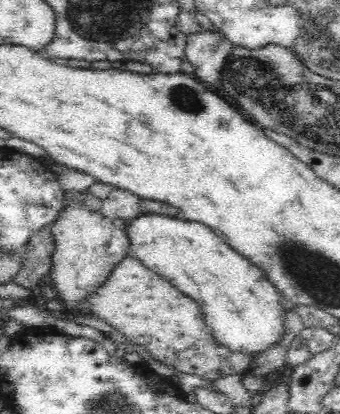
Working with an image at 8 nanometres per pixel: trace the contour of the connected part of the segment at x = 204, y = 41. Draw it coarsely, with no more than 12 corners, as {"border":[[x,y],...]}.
{"border":[[223,34],[187,36],[185,56],[197,78],[219,90],[232,48]]}

